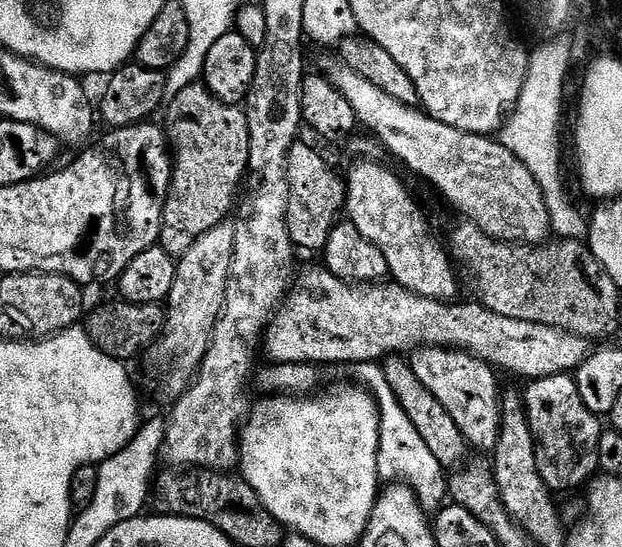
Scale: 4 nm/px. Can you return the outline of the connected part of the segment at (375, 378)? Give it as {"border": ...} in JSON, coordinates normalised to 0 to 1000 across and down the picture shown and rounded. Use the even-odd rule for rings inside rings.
{"border":[[[585,660],[568,676],[568,682],[571,689],[568,695],[587,706],[608,742],[608,826],[614,832],[614,850],[646,850],[646,865],[659,865],[662,876],[659,892],[672,910],[672,921],[686,940],[703,940],[720,909],[717,865],[711,848],[704,845],[701,832],[695,832],[695,824],[688,824],[682,803],[675,803],[669,781],[662,781],[662,766],[650,759],[637,722],[630,722],[630,707],[624,707],[624,693],[613,665]]]}

